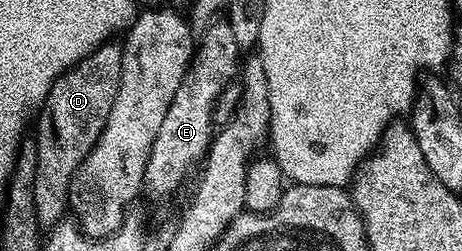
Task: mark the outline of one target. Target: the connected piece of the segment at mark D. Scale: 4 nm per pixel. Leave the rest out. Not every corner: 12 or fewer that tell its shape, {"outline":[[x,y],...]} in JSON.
{"outline":[[98,46],[37,111],[33,208],[64,221],[113,108],[123,47]]}

